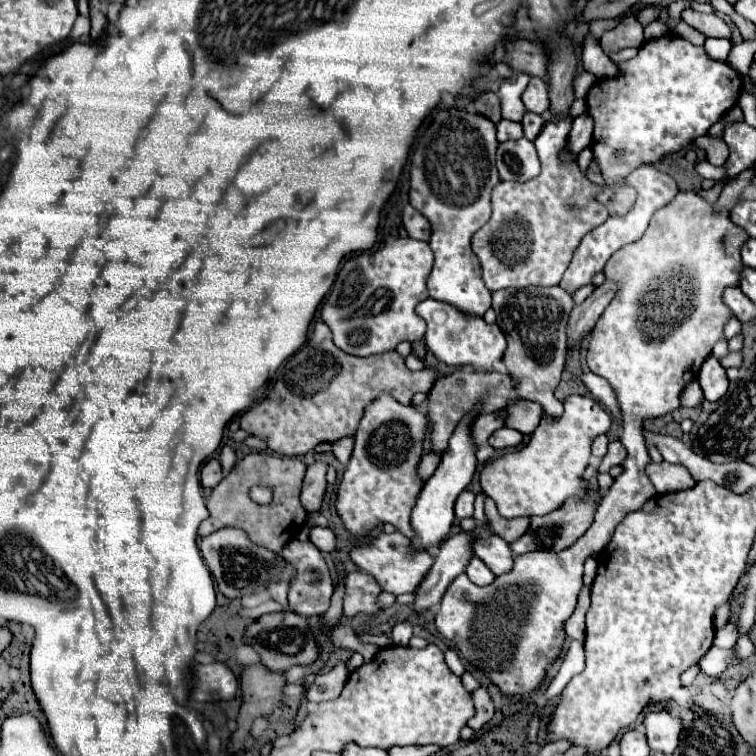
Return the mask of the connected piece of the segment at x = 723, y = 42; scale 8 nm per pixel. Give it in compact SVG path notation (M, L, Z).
M707 38L705 40L705 52L709 54L711 60L719 60L719 62L727 60L727 54L729 54L731 46L733 44L727 38Z

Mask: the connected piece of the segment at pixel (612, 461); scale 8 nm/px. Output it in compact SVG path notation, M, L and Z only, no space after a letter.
M621 440L609 442L609 452L607 452L607 456L603 458L603 462L601 462L601 466L599 466L599 472L607 472L611 466L621 464L625 456L627 456L627 450L625 450L625 446L621 444Z

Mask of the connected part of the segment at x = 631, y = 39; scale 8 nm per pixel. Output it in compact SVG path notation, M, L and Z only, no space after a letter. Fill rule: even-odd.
M627 14L615 28L605 30L599 40L603 52L611 56L613 52L619 52L629 46L641 46L643 40L639 40L639 22L633 14Z

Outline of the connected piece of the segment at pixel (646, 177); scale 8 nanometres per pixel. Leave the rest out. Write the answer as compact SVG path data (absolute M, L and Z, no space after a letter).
M643 164L637 170L633 170L625 178L625 184L637 190L637 202L635 202L635 206L625 216L617 216L617 214L609 216L601 226L597 226L595 230L591 230L589 234L585 234L581 238L581 242L579 242L579 246L577 246L573 258L571 258L571 264L565 270L563 280L559 284L569 294L573 294L575 290L579 290L581 286L587 286L593 280L593 276L605 268L605 262L611 258L613 252L617 252L621 246L625 246L629 242L639 240L645 234L647 224L649 224L653 212L659 210L659 208L663 208L667 202L671 202L671 198L675 198L675 194L679 194L677 182L669 174L659 172L657 168L653 168L651 164Z

